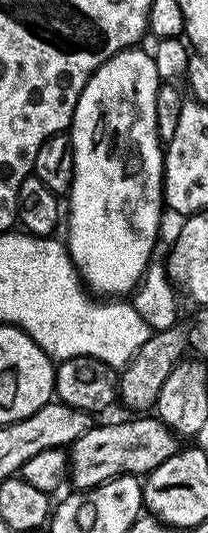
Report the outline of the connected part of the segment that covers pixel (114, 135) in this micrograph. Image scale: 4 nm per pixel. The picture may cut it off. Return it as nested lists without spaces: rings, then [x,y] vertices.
[[[135,46],[118,52],[100,65],[92,78],[88,78],[68,129],[74,155],[74,177],[68,193],[70,233],[64,236],[64,243],[82,283],[91,293],[102,298],[129,297],[141,283],[153,254],[153,246],[160,240],[158,227],[162,224],[164,213],[164,141],[158,137],[156,122],[156,90],[160,81],[153,55],[140,49]]]

